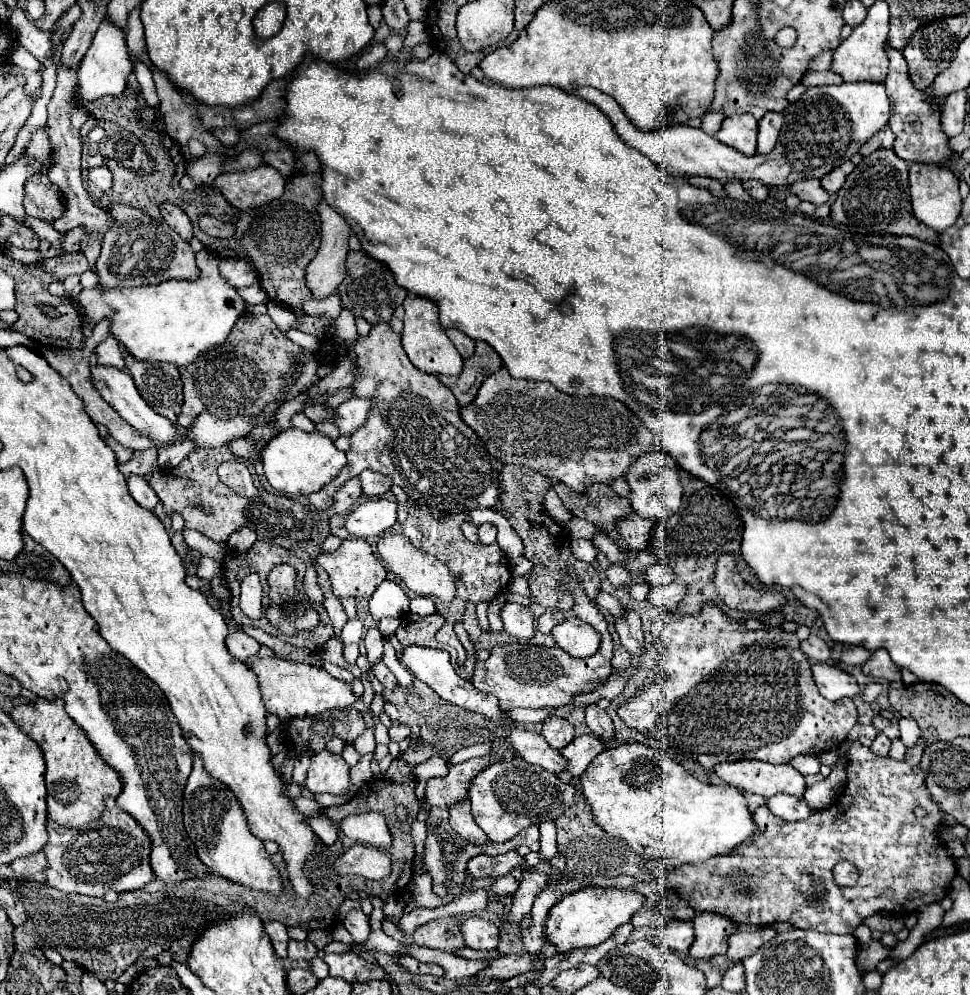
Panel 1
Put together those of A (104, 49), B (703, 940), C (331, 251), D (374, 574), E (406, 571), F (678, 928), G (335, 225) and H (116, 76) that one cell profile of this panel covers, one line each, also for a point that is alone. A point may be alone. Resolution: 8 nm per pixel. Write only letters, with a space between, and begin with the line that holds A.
A H
B
C G
D
E
F

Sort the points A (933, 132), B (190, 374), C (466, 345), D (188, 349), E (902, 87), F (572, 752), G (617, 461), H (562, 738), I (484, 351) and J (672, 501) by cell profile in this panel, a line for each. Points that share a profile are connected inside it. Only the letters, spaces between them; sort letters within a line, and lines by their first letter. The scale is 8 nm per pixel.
A E
B
C
D
F
G
H
I
J

